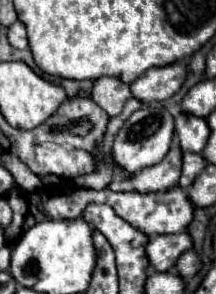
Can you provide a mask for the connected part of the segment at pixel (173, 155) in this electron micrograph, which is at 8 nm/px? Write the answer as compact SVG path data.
M172 148L166 158L152 168L146 168L132 178L122 178L112 182L108 188L118 190L118 192L140 192L140 194L150 194L150 192L166 192L178 182L178 166L180 164L180 150Z

